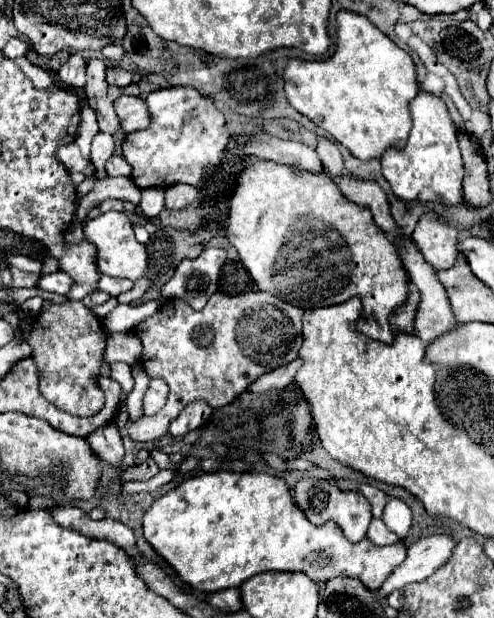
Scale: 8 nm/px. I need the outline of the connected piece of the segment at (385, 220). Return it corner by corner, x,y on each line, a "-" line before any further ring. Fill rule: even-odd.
352,176
334,178
334,182
340,186
346,198
350,198
356,204
368,206
372,210
374,222
378,228
386,230
386,234
398,234
398,226
394,218
390,216
390,206
384,190
376,182
364,182

